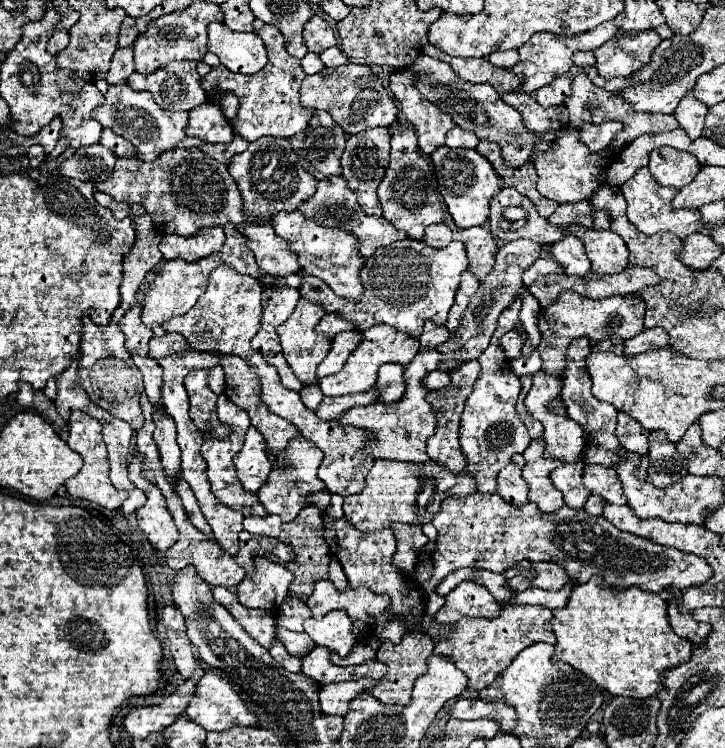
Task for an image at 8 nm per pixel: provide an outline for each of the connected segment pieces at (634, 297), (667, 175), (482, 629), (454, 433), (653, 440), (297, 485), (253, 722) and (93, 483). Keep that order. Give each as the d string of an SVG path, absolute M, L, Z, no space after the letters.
M563 290L559 298L553 304L541 308L537 316L537 328L541 334L541 342L537 350L543 360L541 370L545 374L561 376L565 370L565 350L575 338L585 336L589 340L605 340L607 332L609 332L609 338L621 338L621 340L629 340L637 336L643 330L643 316L645 316L645 302L639 296L639 292L591 300L591 298L579 296L573 290Z
M663 146L651 152L649 170L657 182L673 188L683 188L689 182L693 182L701 166L693 154Z
M505 606L497 620L461 620L457 628L441 628L431 622L429 636L435 640L433 654L447 656L469 678L467 690L483 690L511 664L511 660L527 646L535 642L555 644L555 632L551 630L551 610L543 606Z
M471 360L451 372L451 384L447 388L429 392L429 396L427 396L427 400L433 406L433 412L437 416L437 422L439 422L435 428L435 434L427 440L427 454L433 462L441 464L445 470L449 470L453 474L461 474L465 470L465 456L459 446L459 420L463 414L463 404L469 398L469 394L473 392L473 384L479 378L479 372L481 372L479 362Z
M663 430L649 434L649 482L657 488L669 488L687 474L687 460L677 452L675 444Z
M297 436L289 440L285 452L281 452L281 456L277 458L277 468L273 468L269 474L269 482L265 484L265 488L261 488L261 492L257 492L265 510L269 514L277 514L283 522L295 520L301 508L311 504L309 496L319 490L325 490L325 484L319 480L318 476L321 462L323 462L323 452L315 444L309 444L307 438Z
M207 672L199 684L197 684L197 692L193 696L193 700L189 702L187 706L187 716L197 722L199 726L203 726L207 732L225 732L233 726L253 726L257 728L259 726L259 718L247 708L247 704L243 702L241 696L237 696L237 692L233 690L233 686L223 680L221 676L217 674L211 674Z
M73 412L69 416L69 438L67 438L67 444L69 444L69 448L73 452L77 452L83 458L83 468L79 470L79 474L65 482L67 492L73 498L91 500L91 502L97 502L99 506L103 506L107 510L117 510L127 500L127 492L125 490L117 490L111 484L111 480L109 480L109 462L107 462L107 452L105 452L105 442L103 442L103 436L101 436L99 420L91 418L85 412Z

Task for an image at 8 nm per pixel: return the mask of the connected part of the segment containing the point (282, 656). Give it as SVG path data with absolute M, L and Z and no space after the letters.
M279 640L273 642L273 646L271 646L269 652L271 652L271 656L273 656L283 668L287 668L287 670L291 670L291 672L299 672L299 670L301 670L301 660L295 658L295 656L291 656L291 654L283 648L283 644L281 644Z

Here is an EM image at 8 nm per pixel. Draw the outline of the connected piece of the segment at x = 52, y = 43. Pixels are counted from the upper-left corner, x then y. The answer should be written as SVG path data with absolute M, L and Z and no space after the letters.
M55 32L55 36L49 40L49 52L59 54L61 50L65 50L69 44L69 34L67 32Z

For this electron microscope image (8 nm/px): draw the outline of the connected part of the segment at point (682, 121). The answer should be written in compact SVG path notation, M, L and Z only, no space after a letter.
M689 90L683 100L679 102L677 110L675 110L675 118L679 122L679 126L689 134L689 138L699 138L705 126L705 114L709 112L709 108L699 102L693 94L693 90Z

